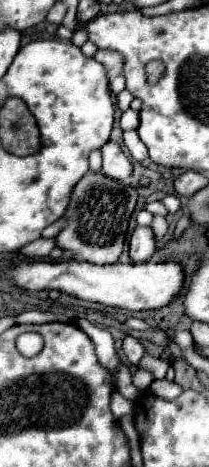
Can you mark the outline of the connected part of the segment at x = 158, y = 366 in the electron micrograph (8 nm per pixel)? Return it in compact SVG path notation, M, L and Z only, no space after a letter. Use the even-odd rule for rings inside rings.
M146 355L146 357L140 361L138 367L144 367L144 369L152 371L156 379L164 379L164 377L166 377L166 371L170 369L170 361L166 361L166 359L156 359L156 357Z

